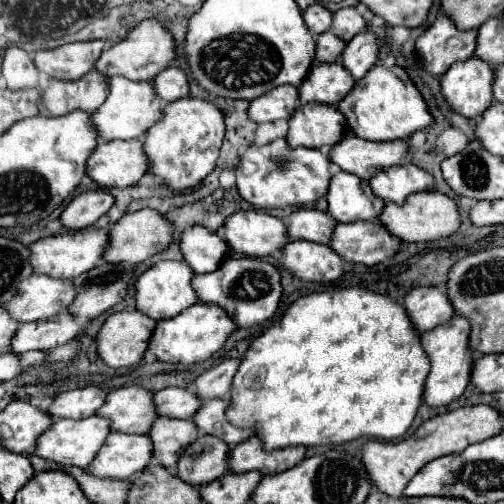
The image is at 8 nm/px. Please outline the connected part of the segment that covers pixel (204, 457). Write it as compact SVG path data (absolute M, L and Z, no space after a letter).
M199 434L195 442L191 442L177 460L177 476L191 486L203 486L211 480L217 480L225 472L229 446L223 440L215 440L215 436Z

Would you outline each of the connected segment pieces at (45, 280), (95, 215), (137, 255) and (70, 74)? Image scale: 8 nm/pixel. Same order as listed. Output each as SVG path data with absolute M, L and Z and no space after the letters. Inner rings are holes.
M33 274L23 280L19 294L11 298L5 308L19 322L37 322L67 310L71 300L75 300L75 286L71 280Z
M91 190L75 196L61 214L61 224L71 230L83 230L93 226L109 208L115 204L115 198L105 190Z
M143 208L139 212L131 212L125 214L117 224L111 226L109 230L109 244L105 250L105 260L113 262L113 264L139 264L159 252L163 252L169 242L173 240L173 222L167 220L161 212L151 210L151 208Z
M103 40L63 44L53 50L35 52L35 66L59 80L77 80L85 76L105 48Z

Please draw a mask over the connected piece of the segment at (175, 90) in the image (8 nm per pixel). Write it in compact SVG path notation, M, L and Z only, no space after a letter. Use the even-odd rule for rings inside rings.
M169 66L167 70L163 70L153 82L155 82L155 92L165 102L175 102L179 98L189 96L189 76L185 70L177 66Z

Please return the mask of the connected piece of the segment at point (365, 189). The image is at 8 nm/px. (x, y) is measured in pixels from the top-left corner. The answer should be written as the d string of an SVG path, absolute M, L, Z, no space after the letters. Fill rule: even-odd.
M337 172L331 178L325 198L329 202L329 214L337 222L375 220L385 208L385 202L371 192L369 182L347 172Z

